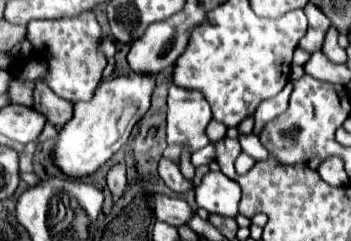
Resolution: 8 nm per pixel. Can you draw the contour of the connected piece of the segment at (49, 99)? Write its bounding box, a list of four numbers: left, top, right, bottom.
[34,82,72,130]

